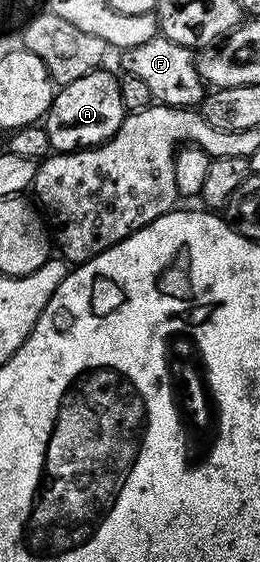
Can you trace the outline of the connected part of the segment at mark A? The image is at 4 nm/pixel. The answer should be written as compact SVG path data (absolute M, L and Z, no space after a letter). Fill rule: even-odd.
M99 66L93 72L84 74L84 78L76 78L76 82L68 82L55 91L54 100L44 117L48 142L54 152L75 152L81 148L95 148L108 138L112 138L120 122L128 115L120 98L119 77L105 72L104 69L105 67Z

